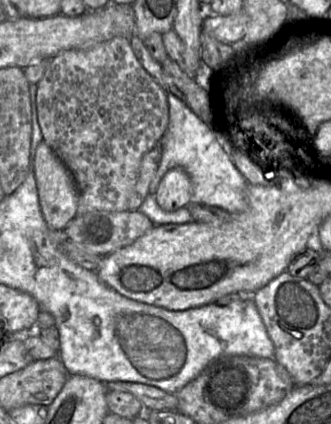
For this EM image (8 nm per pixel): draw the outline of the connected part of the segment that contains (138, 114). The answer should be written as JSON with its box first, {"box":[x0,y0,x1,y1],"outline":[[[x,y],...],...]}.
{"box":[37,36,169,216],"outline":[[[117,36],[86,49],[65,50],[53,57],[37,83],[37,115],[43,141],[55,152],[70,172],[79,192],[77,216],[95,211],[126,211],[131,191],[136,184],[142,157],[155,145],[160,143],[169,122],[167,92],[143,68],[133,53],[129,38]]]}

